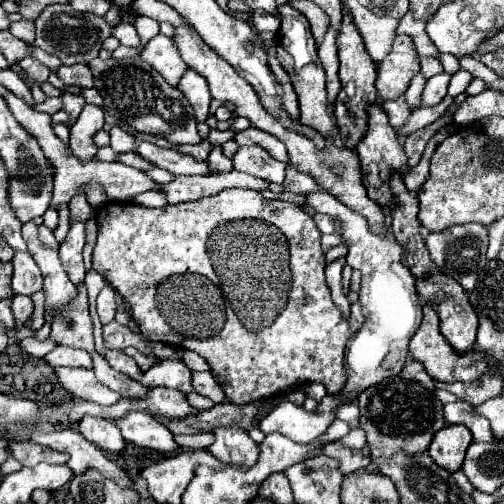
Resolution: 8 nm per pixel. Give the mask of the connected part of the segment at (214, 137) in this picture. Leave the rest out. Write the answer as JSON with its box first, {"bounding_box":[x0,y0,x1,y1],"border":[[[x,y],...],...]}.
{"bounding_box":[208,129,234,145],"border":[[[210,129],[208,139],[210,139],[210,143],[212,143],[212,145],[222,145],[222,143],[226,143],[228,139],[234,139],[234,131],[232,131],[232,129],[228,129],[228,131]]]}

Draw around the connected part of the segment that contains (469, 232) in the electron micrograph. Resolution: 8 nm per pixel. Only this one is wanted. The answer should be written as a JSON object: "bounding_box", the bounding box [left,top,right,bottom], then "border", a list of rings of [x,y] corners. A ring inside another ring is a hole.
{"bounding_box":[426,223,488,291],"border":[[[464,223],[464,225],[452,225],[440,233],[430,233],[426,237],[426,247],[430,251],[430,259],[438,267],[440,273],[456,279],[466,291],[476,285],[478,271],[484,267],[486,259],[486,247],[488,247],[488,227],[482,223]]]}

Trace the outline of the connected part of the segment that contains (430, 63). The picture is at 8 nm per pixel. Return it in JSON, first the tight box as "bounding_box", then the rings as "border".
{"bounding_box":[420,57,442,79],"border":[[[420,57],[420,65],[422,65],[422,75],[426,79],[430,79],[434,73],[442,73],[442,63],[438,59],[432,59],[432,57]]]}

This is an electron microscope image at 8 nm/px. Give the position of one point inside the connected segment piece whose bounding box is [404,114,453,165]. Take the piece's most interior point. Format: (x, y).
(415, 142)

